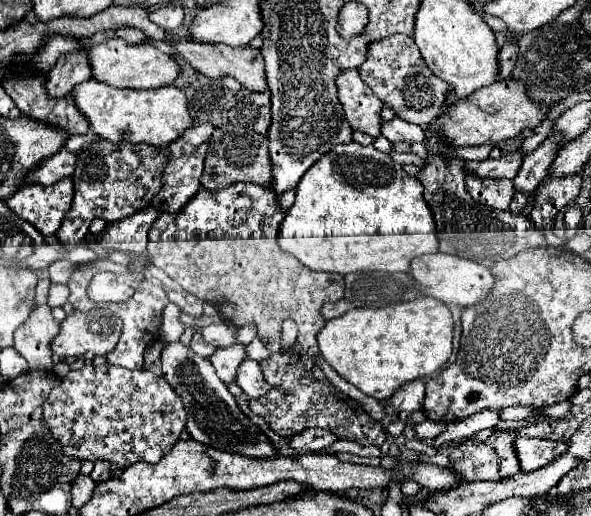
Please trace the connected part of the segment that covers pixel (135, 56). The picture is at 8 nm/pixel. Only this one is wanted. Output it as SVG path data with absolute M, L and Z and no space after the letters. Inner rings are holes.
M109 39L97 47L91 49L91 61L93 61L93 77L101 79L103 83L109 83L113 87L165 87L171 85L179 75L181 67L175 61L175 57L161 53L157 47L151 45L129 45L121 39Z

